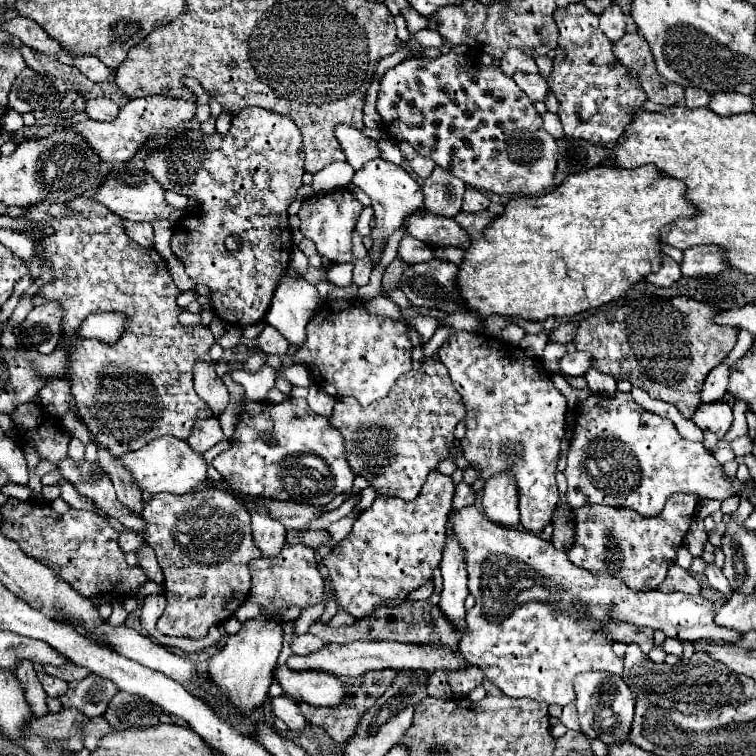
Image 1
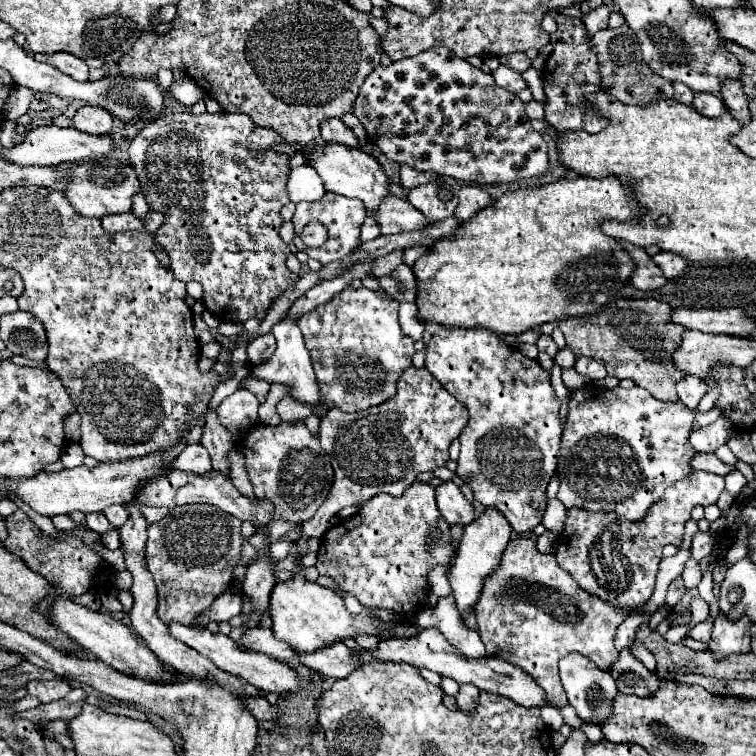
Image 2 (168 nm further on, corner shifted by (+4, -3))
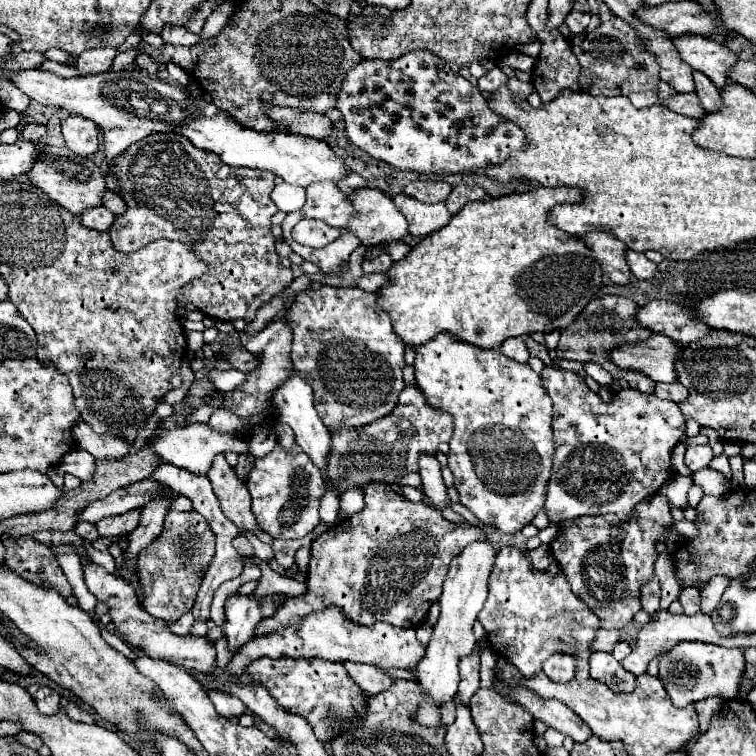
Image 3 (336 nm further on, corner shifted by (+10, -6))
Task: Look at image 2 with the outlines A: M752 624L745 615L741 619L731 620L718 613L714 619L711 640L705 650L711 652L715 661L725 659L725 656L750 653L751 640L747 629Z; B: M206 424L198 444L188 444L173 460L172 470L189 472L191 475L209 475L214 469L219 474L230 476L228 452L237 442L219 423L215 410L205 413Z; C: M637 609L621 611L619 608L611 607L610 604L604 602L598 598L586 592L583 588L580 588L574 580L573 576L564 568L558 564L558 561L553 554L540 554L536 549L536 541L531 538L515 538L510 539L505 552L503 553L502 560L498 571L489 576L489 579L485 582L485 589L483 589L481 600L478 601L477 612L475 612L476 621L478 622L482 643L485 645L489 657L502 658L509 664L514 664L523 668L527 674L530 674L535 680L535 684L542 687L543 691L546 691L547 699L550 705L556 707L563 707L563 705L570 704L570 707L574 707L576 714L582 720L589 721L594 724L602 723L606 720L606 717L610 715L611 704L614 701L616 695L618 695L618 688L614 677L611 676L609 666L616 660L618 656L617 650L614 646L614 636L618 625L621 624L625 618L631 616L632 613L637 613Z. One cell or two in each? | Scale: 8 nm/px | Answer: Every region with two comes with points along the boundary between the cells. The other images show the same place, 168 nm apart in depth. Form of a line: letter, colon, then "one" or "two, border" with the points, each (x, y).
A: one
B: two, border (201, 443), (209, 455), (210, 465), (213, 468)
C: two, border (608, 671), (577, 652), (564, 655), (557, 662), (557, 668), (561, 686), (569, 702)

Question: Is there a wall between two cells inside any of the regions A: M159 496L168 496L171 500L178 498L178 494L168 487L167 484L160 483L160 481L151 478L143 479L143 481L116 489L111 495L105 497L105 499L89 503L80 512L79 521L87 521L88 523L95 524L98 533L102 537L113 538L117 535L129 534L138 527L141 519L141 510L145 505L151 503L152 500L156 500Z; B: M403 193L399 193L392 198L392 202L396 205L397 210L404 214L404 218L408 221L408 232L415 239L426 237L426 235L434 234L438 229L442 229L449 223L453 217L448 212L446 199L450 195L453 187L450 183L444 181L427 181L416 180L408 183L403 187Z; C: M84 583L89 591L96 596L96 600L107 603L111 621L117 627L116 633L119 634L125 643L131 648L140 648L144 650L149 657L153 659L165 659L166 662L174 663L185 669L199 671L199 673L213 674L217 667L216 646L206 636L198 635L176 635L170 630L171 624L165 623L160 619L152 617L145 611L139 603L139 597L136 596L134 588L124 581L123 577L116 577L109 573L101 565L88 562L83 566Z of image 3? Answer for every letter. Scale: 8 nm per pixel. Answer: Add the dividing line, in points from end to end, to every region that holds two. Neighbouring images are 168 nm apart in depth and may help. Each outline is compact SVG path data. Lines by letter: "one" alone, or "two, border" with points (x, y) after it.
A: two, border (140, 510), (134, 508), (122, 514), (108, 515), (101, 518), (95, 524)
B: two, border (403, 193), (422, 202), (435, 202), (437, 200), (445, 202)
C: one

